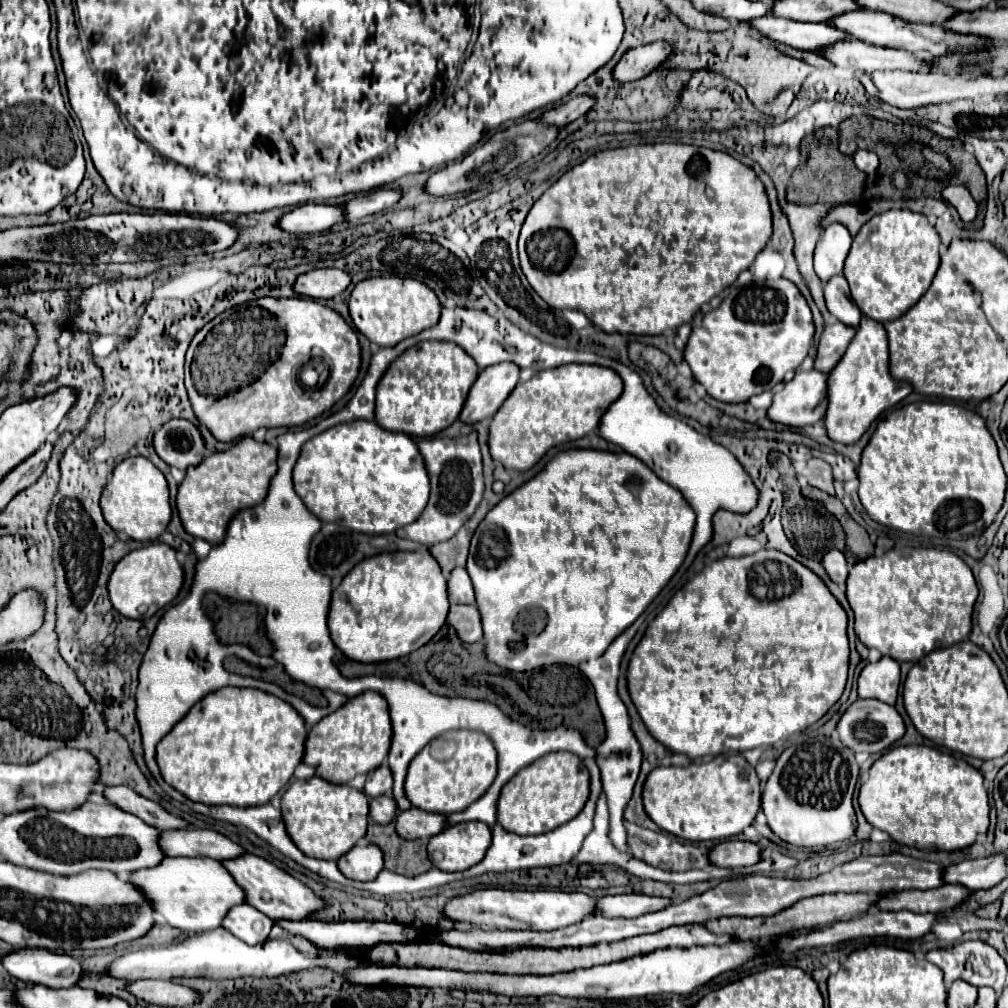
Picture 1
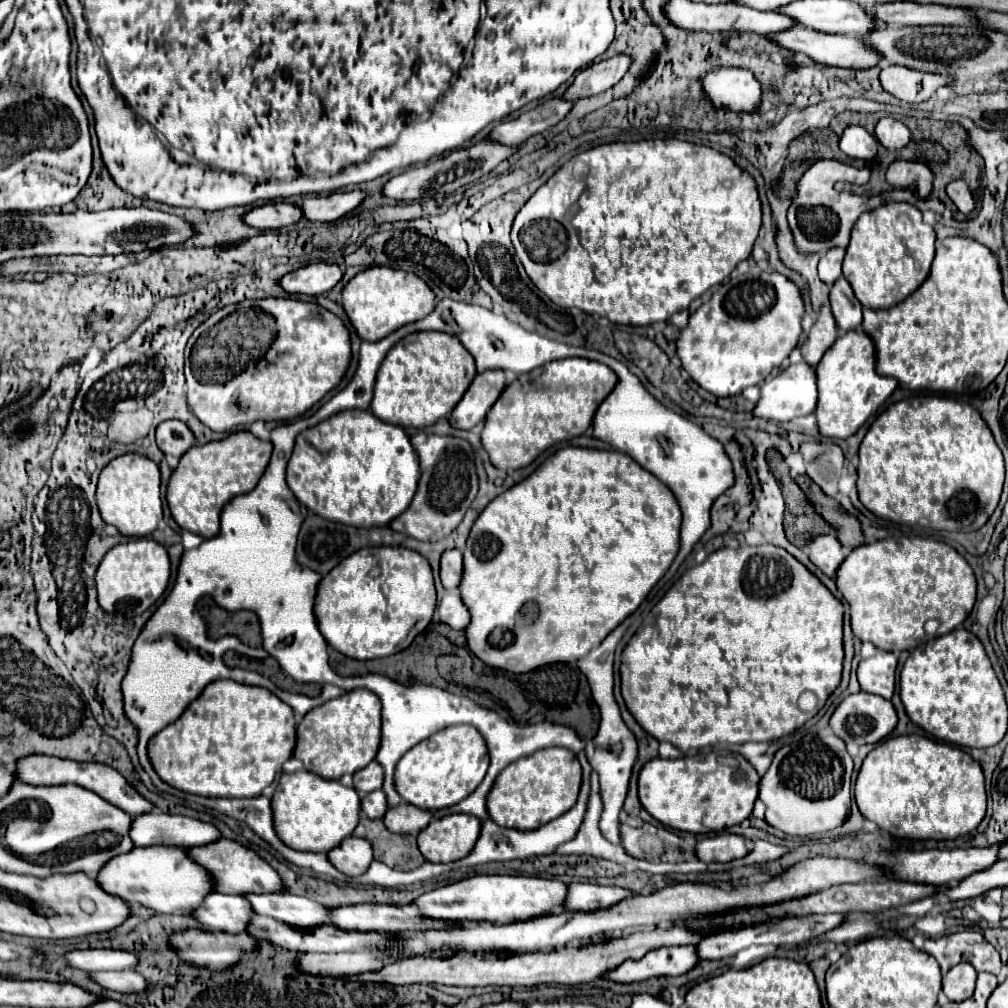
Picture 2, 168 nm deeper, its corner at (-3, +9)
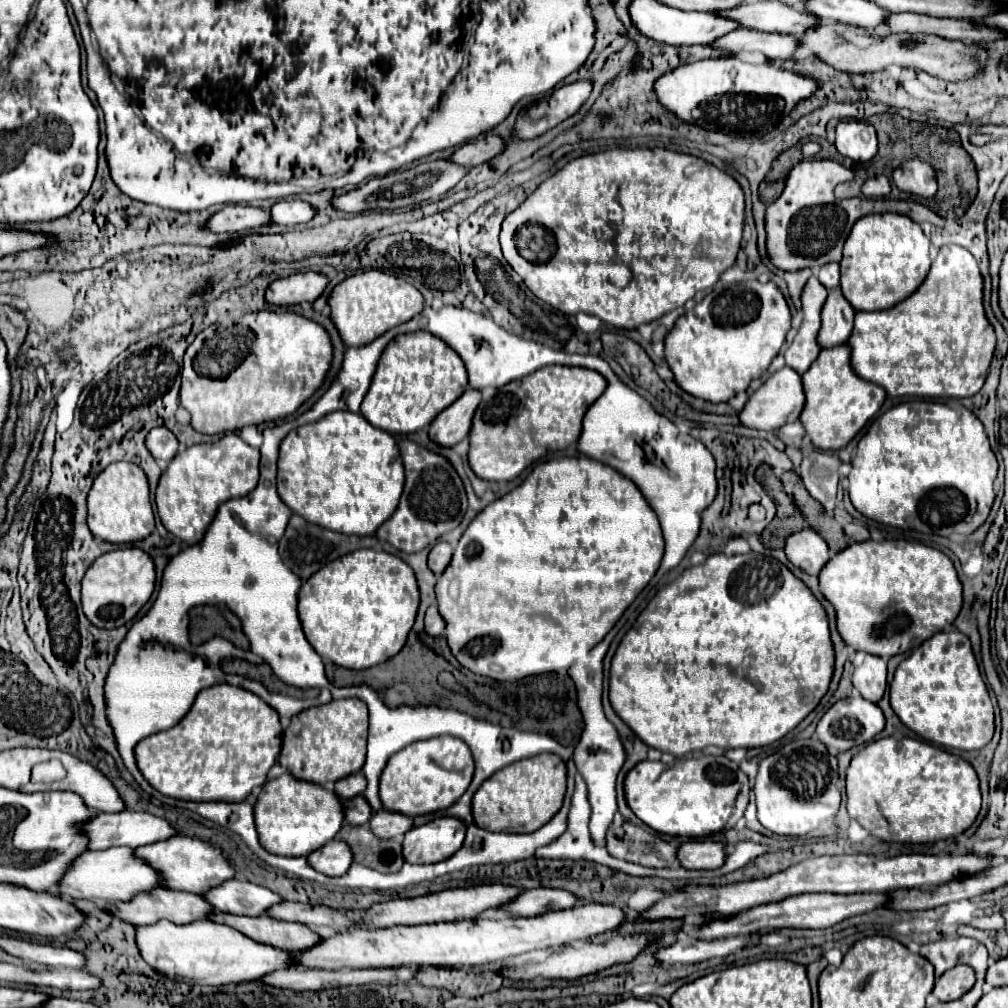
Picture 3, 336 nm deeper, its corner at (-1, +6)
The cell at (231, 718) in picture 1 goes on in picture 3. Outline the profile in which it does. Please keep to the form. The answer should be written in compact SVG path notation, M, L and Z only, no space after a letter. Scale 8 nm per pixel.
M215 684L197 694L191 710L183 716L183 720L177 726L143 738L135 748L135 758L145 780L165 796L195 802L209 800L241 802L253 792L253 788L263 786L267 782L267 772L271 770L273 764L277 764L281 744L283 744L283 726L279 722L279 714L267 702L263 702L257 694L247 692L243 688Z

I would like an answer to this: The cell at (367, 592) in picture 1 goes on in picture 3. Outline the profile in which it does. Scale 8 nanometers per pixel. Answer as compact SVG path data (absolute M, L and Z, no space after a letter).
M355 550L321 568L299 590L303 632L321 658L353 670L377 666L395 656L415 624L421 592L413 568L383 550Z

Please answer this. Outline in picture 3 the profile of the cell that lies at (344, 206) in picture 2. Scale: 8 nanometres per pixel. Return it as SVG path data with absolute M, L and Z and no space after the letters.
M299 198L281 200L271 208L271 220L275 224L283 224L283 226L307 224L309 220L315 218L315 214L317 214L317 210L309 202L303 202Z

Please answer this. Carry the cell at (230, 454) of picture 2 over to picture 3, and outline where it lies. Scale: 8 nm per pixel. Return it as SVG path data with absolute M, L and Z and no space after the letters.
M227 434L213 444L197 444L179 452L163 472L155 504L163 526L185 544L201 542L217 508L229 498L247 496L259 482L259 448L249 446L237 434Z

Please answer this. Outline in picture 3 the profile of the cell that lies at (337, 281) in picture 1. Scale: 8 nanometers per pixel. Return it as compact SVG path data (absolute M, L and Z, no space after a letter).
M299 272L299 274L271 282L265 298L267 302L277 304L277 306L313 302L323 294L327 284L329 284L327 276L319 272Z

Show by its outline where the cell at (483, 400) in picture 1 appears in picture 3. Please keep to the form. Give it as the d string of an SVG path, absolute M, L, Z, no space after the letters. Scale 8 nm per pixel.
M467 388L447 410L443 410L429 426L429 438L441 446L455 446L469 436L471 420L481 404L481 392Z

